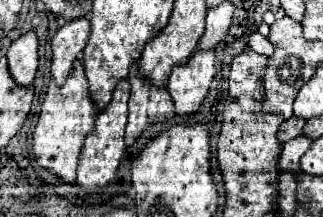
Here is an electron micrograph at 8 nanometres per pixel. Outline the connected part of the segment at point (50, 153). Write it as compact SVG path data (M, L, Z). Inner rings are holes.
M76 60L72 74L66 78L66 84L62 88L58 88L56 84L50 84L48 88L38 124L34 128L34 140L32 140L36 162L42 168L56 174L62 182L74 184L78 154L84 146L84 138L94 130L94 116L96 116L96 108L94 108L94 102L90 100L84 66L80 60Z

